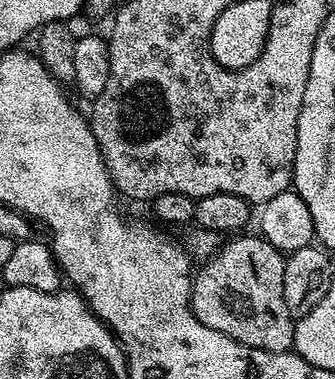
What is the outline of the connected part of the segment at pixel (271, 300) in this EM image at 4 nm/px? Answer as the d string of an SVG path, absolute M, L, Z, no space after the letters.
M242 234L232 239L225 247L217 251L217 255L203 263L195 273L192 281L192 296L190 305L195 318L208 328L247 347L258 348L262 351L289 353L293 349L293 332L296 320L290 316L282 291L283 273L285 272L285 255L274 248L268 241L257 235Z

